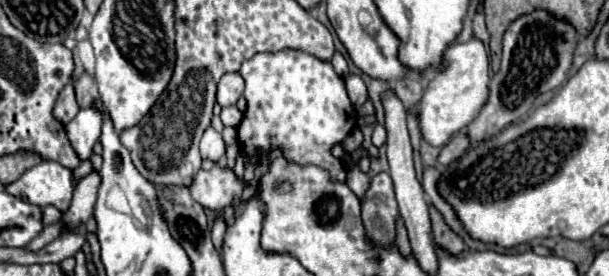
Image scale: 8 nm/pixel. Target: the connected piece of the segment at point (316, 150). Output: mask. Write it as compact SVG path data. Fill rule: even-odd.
M300 50L258 52L258 54L254 54L250 60L246 60L246 62L242 64L240 76L242 76L244 82L246 82L246 92L244 92L244 96L246 96L246 100L248 100L248 110L250 110L250 112L252 112L252 110L254 110L254 112L258 110L258 112L264 112L264 114L266 114L266 110L270 110L270 116L272 116L272 128L268 128L268 130L272 130L272 138L270 138L270 132L268 132L268 140L266 140L266 142L262 142L262 138L258 136L258 132L256 132L256 136L252 136L252 126L254 126L254 124L242 124L242 126L240 126L240 138L238 138L238 142L240 142L240 150L242 150L242 154L244 154L244 162L246 162L246 164L268 164L268 162L270 162L270 154L272 154L274 150L282 150L282 156L284 156L290 164L298 164L298 166L310 166L310 164L314 164L314 166L324 168L324 170L330 174L330 180L332 180L332 182L346 182L346 168L344 168L344 164L342 164L338 158L332 156L332 148L334 148L336 144L340 144L340 142L350 134L350 130L354 128L354 124L356 124L356 110L354 110L354 106L352 106L350 100L348 100L344 80L334 72L332 64L330 64L330 62L320 62L318 58L312 58L310 54L304 54L304 52L300 52Z

